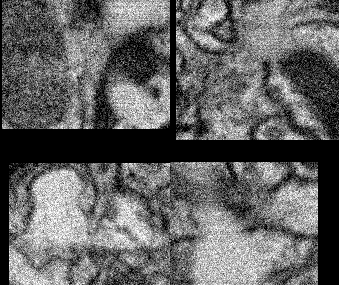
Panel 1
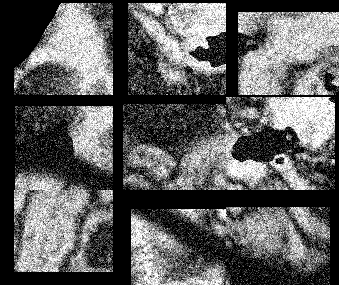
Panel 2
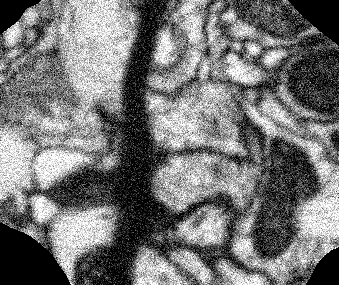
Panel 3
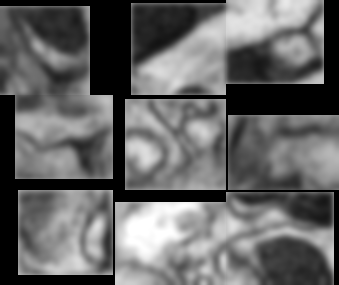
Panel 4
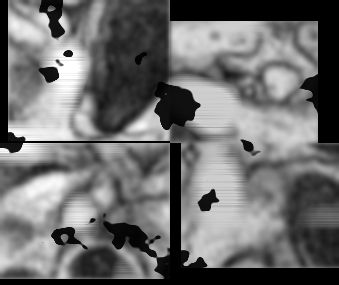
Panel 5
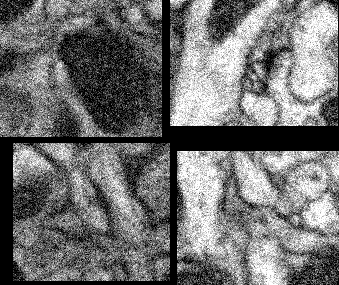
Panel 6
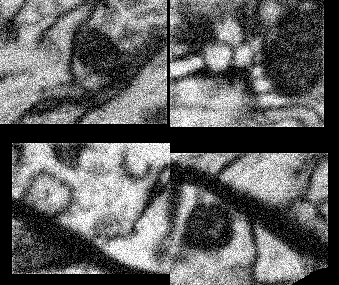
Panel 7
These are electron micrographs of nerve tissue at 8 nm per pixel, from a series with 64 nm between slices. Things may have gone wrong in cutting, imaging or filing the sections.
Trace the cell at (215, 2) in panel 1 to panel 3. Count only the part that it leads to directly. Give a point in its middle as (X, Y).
(244, 75)

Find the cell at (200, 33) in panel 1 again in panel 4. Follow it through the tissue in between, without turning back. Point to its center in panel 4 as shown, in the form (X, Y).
(327, 278)

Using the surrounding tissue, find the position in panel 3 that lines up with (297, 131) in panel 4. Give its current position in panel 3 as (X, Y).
(190, 278)

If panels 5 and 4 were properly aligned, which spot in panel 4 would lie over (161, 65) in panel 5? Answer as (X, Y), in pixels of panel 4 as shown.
(166, 28)

